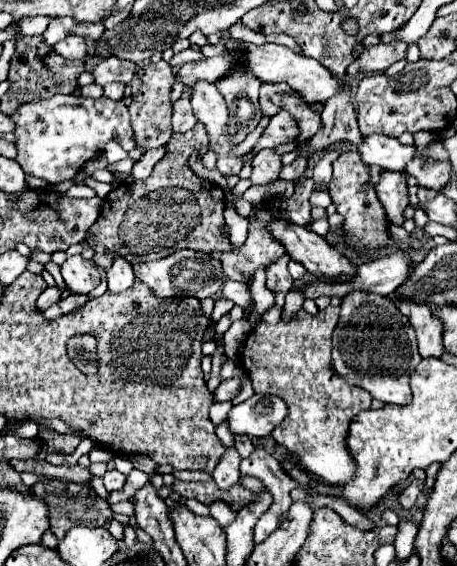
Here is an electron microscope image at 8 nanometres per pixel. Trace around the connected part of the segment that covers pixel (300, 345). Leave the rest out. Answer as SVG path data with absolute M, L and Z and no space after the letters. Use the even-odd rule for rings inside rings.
M328 306L320 314L312 316L302 308L290 322L278 322L274 326L262 320L252 328L244 348L240 352L240 364L248 372L254 392L262 395L280 396L288 404L288 418L278 426L272 436L294 454L300 464L312 474L320 476L326 484L346 484L354 476L354 460L346 450L346 430L350 418L358 412L370 410L372 396L356 386L344 382L334 374L330 362L330 340L338 324L338 308Z

